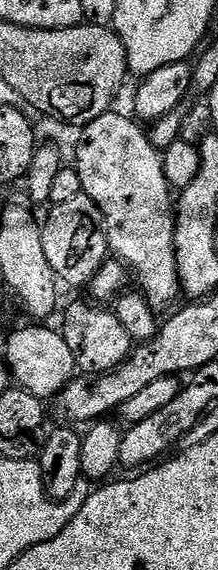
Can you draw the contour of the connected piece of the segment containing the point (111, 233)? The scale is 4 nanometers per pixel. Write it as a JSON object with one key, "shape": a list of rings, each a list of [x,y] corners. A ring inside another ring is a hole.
{"shape":[[[111,111],[92,119],[92,123],[81,126],[82,138],[78,141],[78,150],[74,153],[73,168],[80,175],[82,191],[100,207],[102,218],[106,220],[106,239],[108,249],[117,260],[138,280],[137,288],[146,302],[155,310],[162,311],[165,305],[180,297],[178,268],[174,254],[174,219],[172,208],[172,190],[162,170],[162,153],[155,149],[150,134],[133,116]]]}

